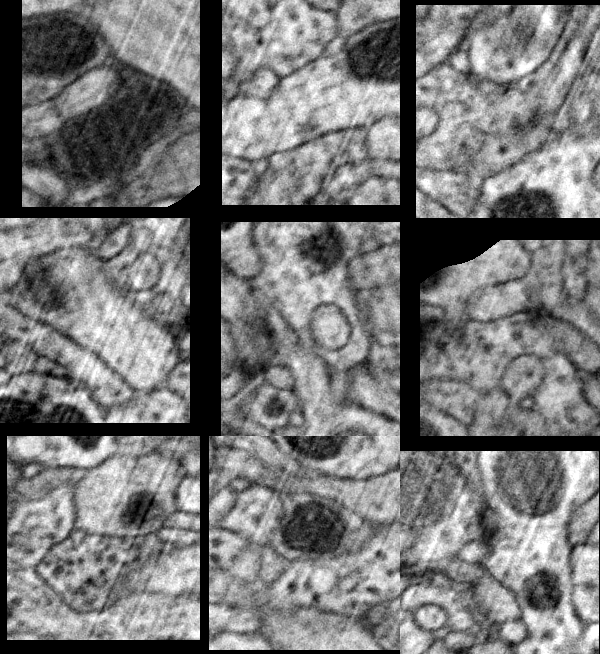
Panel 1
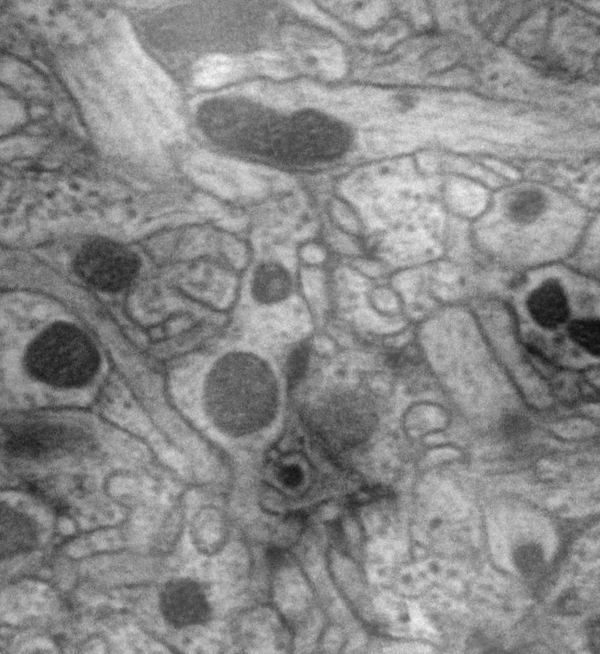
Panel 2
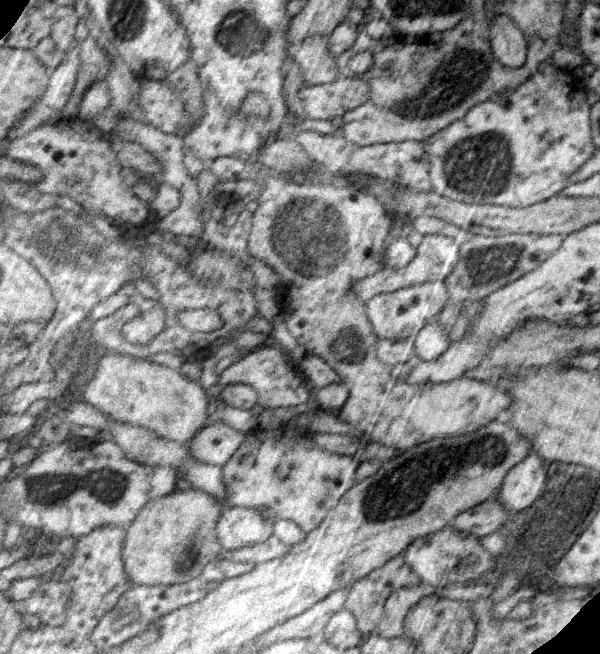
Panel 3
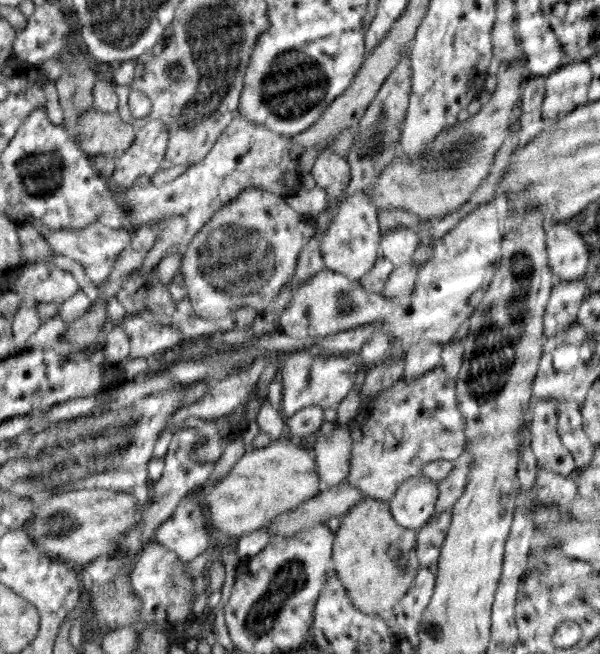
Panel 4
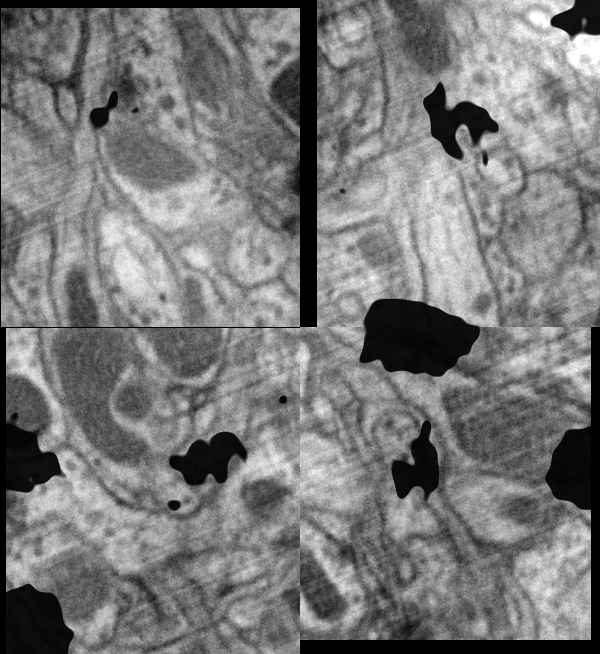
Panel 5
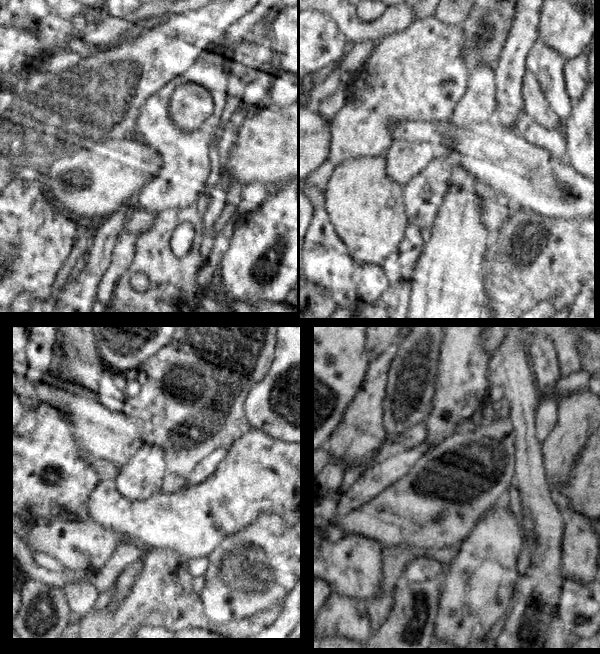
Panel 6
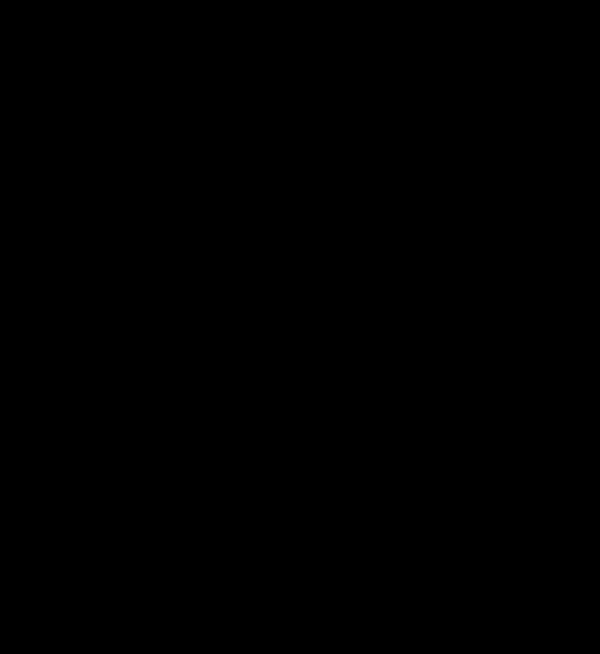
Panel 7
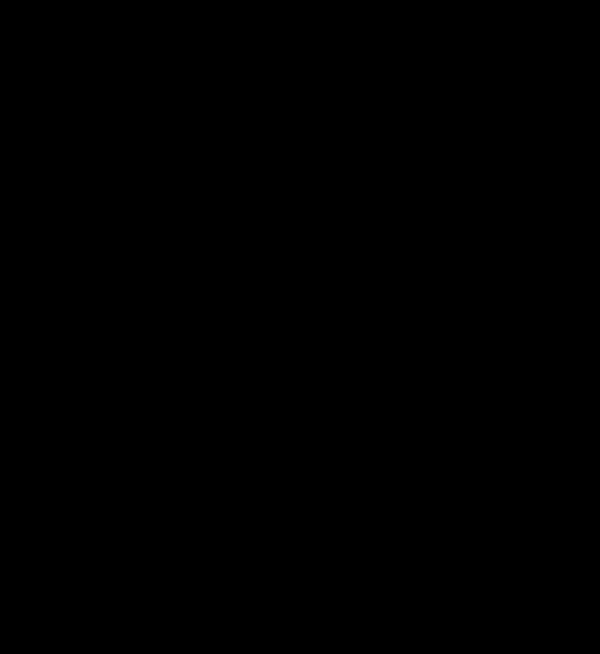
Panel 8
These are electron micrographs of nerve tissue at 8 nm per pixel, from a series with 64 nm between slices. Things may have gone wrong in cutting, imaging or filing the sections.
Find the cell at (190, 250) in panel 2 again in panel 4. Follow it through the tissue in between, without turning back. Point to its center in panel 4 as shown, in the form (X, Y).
(399, 245)

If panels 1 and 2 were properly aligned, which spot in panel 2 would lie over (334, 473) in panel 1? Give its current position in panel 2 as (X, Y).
(66, 307)

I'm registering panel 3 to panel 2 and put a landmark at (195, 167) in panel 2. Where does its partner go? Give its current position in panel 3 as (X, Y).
(477, 398)

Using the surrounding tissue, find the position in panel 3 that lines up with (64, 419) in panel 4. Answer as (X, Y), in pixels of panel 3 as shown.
(76, 210)

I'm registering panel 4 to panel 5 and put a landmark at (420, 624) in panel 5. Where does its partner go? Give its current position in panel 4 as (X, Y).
(169, 638)

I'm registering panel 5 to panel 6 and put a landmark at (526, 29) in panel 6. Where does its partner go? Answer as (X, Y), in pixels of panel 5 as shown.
(382, 39)

